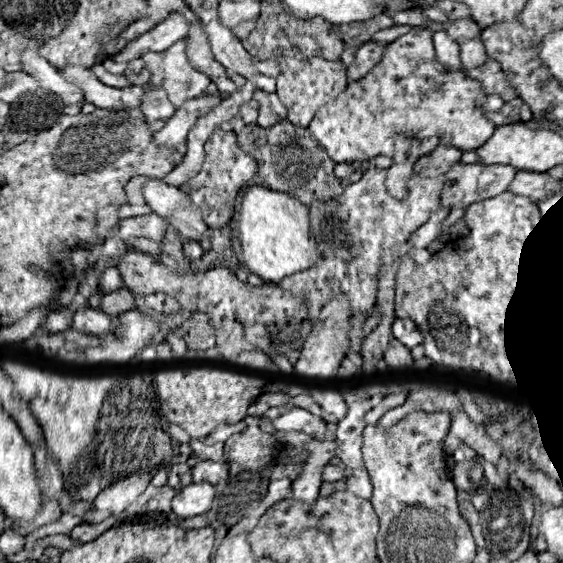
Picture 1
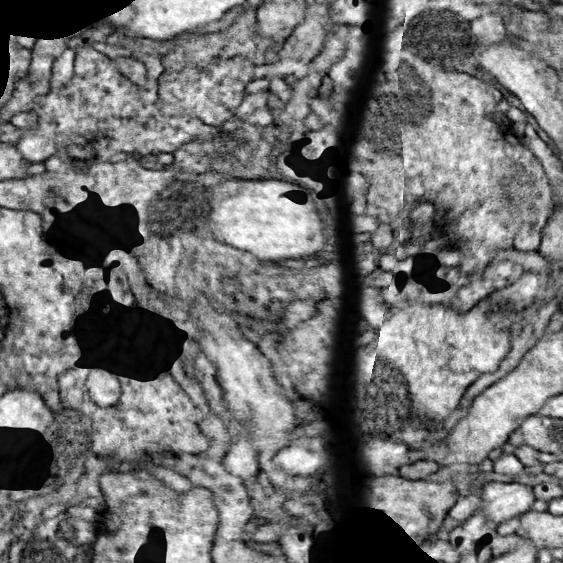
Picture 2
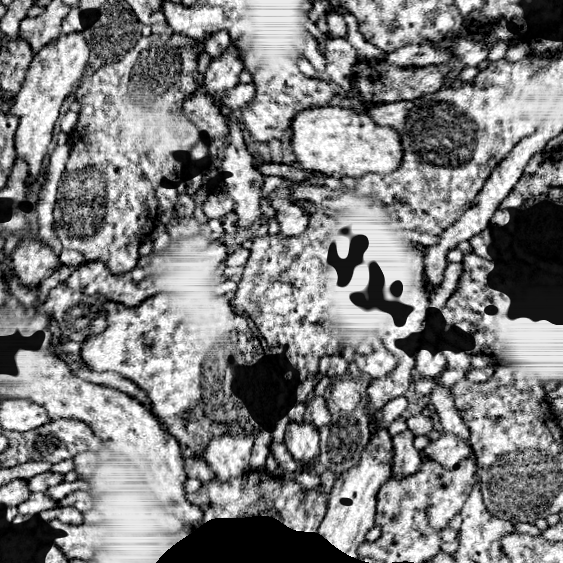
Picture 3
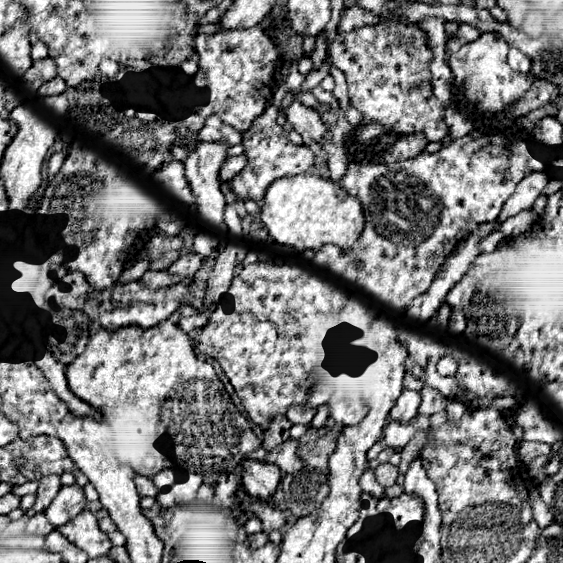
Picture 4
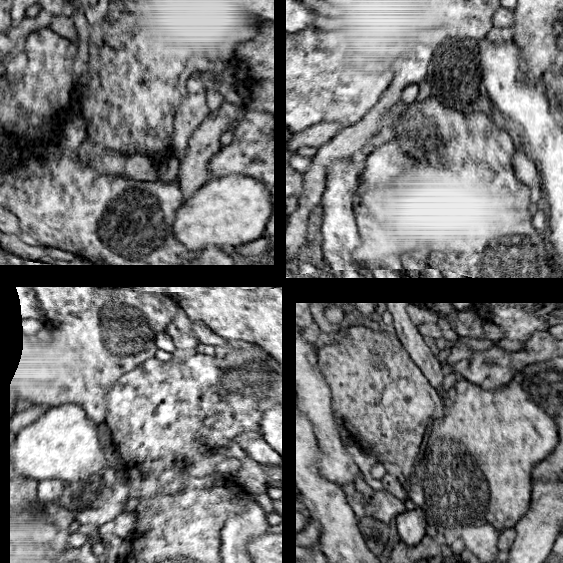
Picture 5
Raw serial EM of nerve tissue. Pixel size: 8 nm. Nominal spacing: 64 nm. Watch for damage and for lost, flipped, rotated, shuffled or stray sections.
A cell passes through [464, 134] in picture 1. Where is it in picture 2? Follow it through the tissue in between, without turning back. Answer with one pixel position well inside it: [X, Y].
[99, 112]

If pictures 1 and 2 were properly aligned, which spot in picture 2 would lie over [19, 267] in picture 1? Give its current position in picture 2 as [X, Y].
[489, 201]

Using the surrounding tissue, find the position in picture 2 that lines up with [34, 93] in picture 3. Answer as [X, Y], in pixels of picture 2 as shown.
[545, 83]

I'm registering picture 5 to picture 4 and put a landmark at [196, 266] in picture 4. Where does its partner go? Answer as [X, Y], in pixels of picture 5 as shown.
[435, 335]

